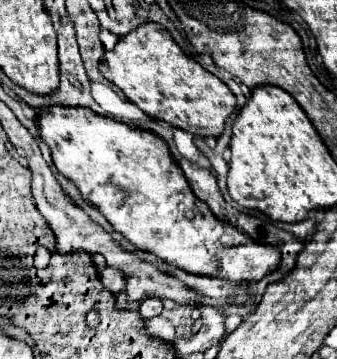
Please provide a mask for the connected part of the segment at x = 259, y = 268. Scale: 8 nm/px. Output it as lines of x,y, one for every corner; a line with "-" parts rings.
51,108
49,112
39,114
39,132
43,142
51,148
53,162
57,170
79,186
83,198
95,206
115,232
123,234
135,248
143,252
155,254
159,260
177,266
189,274
197,276
213,276
235,282
257,282
263,276
271,274
279,262
281,252
275,246
257,244
245,232
221,222
213,216
213,212
203,204
191,190
183,170
173,160
167,142
141,128
133,128
129,124
117,122
107,116
99,116
87,108

